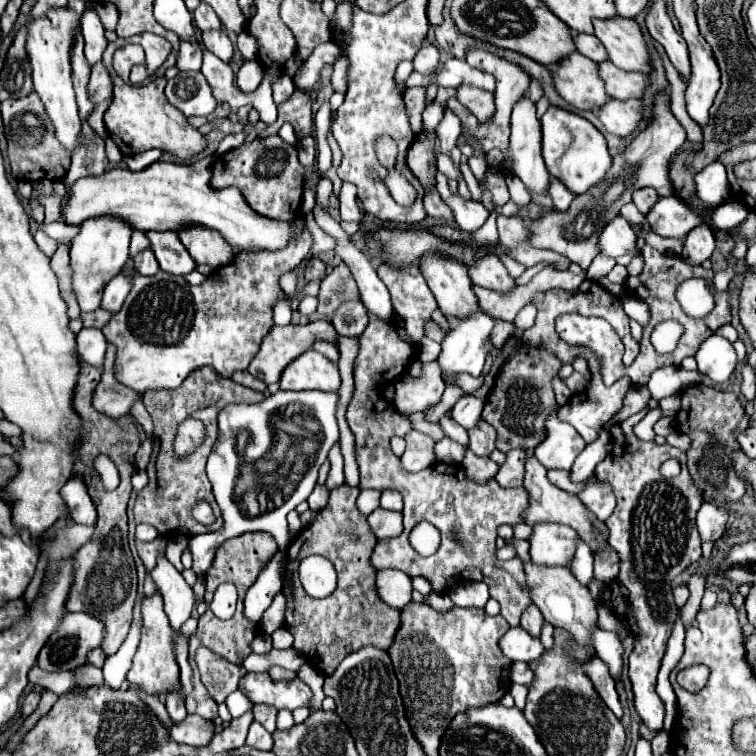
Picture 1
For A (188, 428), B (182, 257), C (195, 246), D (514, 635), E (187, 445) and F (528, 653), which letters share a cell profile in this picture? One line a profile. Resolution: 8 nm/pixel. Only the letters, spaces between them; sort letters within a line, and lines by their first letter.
A E
B
C
D F

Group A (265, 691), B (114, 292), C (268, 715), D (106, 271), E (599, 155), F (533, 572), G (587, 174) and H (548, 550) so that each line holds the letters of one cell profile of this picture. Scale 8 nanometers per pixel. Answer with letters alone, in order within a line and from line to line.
A
B
C
D
E G
F
H

